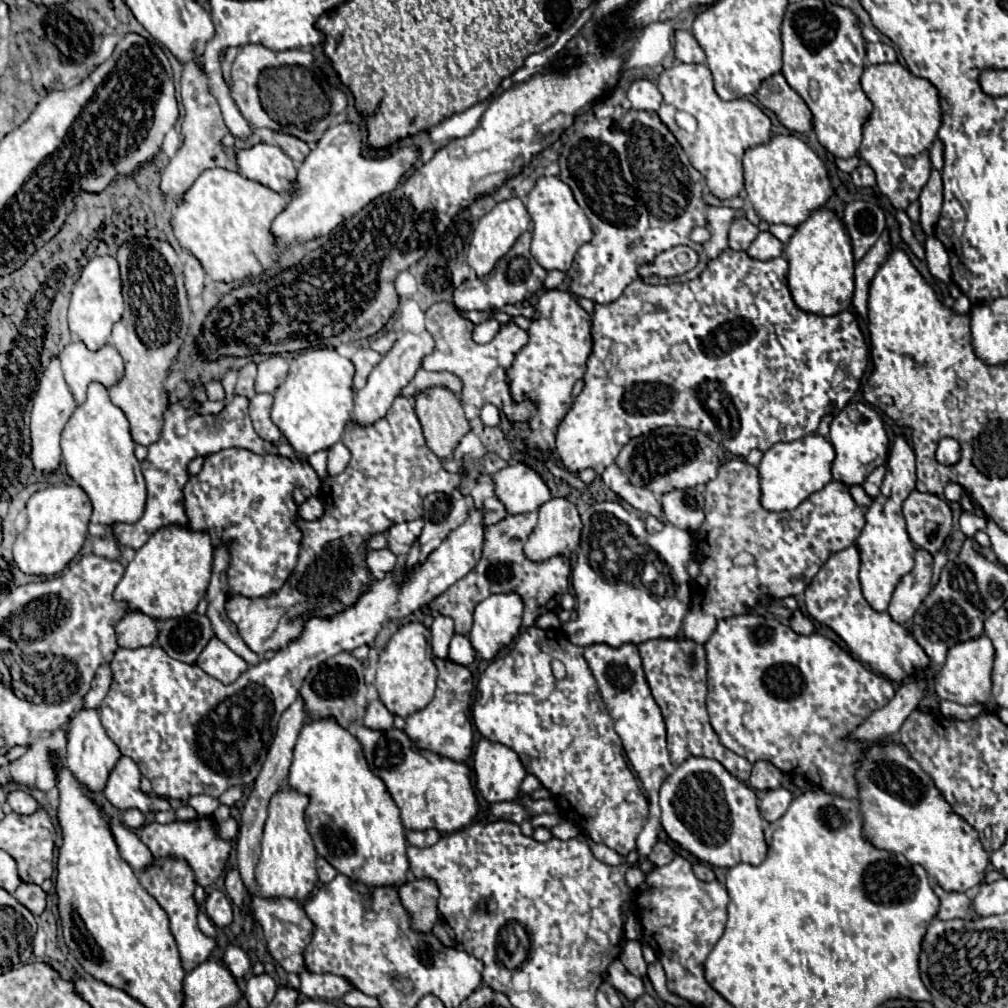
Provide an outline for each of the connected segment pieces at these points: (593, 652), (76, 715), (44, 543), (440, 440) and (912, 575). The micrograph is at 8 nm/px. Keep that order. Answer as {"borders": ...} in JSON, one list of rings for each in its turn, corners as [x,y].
{"borders":[[[[591,644],[585,646],[583,652],[595,680],[599,686],[599,692],[603,696],[603,702],[615,722],[615,732],[619,734],[625,754],[635,768],[639,780],[643,782],[645,790],[651,794],[649,797],[649,817],[636,840],[638,850],[638,862],[649,856],[653,846],[657,843],[661,831],[661,810],[659,806],[659,788],[665,782],[665,778],[673,772],[669,752],[667,752],[667,740],[665,740],[665,720],[661,714],[661,708],[657,708],[657,702],[653,700],[649,692],[649,684],[645,680],[645,672],[641,672],[641,656],[637,652],[635,644],[623,644],[621,648],[613,648],[609,644]]],[[[81,708],[81,710],[73,712],[73,716],[67,722],[65,732],[67,732],[65,764],[77,776],[77,780],[83,782],[89,790],[101,792],[105,788],[105,782],[107,782],[107,776],[109,776],[111,768],[121,758],[121,752],[111,742],[111,738],[107,736],[107,732],[105,732],[105,728],[101,724],[101,718],[99,718],[99,710],[95,710],[95,708]]],[[[47,486],[35,492],[27,502],[29,524],[13,544],[13,558],[19,570],[37,576],[59,574],[81,550],[91,510],[91,502],[79,486]]],[[[433,386],[433,388],[427,388],[425,392],[421,392],[417,398],[415,398],[415,414],[423,426],[423,436],[425,436],[425,442],[427,442],[427,448],[437,454],[439,458],[451,458],[459,440],[471,430],[469,428],[469,422],[465,418],[465,412],[463,412],[463,404],[461,400],[447,388],[441,388],[441,386]]],[[[917,548],[913,570],[901,578],[901,582],[893,590],[893,598],[887,608],[887,612],[895,622],[905,624],[915,614],[927,592],[931,590],[931,566],[933,566],[933,556]]]]}

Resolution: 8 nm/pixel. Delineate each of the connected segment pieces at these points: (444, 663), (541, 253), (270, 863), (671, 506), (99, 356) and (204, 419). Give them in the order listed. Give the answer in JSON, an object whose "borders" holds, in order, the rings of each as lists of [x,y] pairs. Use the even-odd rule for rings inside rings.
{"borders":[[[[435,658],[435,666],[439,670],[437,690],[431,704],[405,720],[405,734],[413,740],[417,748],[437,752],[455,762],[465,762],[473,750],[473,728],[469,722],[469,692],[473,690],[473,676],[469,668],[451,662],[449,658]],[[463,690],[469,690],[463,694]]],[[[541,176],[533,190],[527,196],[527,212],[533,220],[533,240],[531,240],[531,252],[535,260],[545,270],[561,270],[567,272],[573,264],[573,258],[577,250],[587,244],[593,236],[591,224],[587,216],[581,212],[579,204],[573,198],[571,188],[561,182],[557,176]]],[[[287,788],[279,790],[267,810],[267,822],[261,840],[261,856],[255,868],[255,880],[259,894],[267,900],[273,898],[291,898],[291,900],[307,900],[317,886],[317,872],[315,872],[315,846],[307,832],[303,810],[309,804],[309,798]]],[[[695,488],[673,490],[669,494],[663,494],[661,504],[665,520],[685,532],[695,532],[697,528],[701,528],[705,520],[703,516],[705,500]]],[[[73,340],[61,350],[59,360],[63,366],[65,382],[69,384],[77,404],[85,400],[89,382],[97,380],[109,388],[123,376],[121,354],[111,344],[105,344],[105,348],[93,352],[85,348],[81,340]]],[[[235,396],[235,398],[233,398],[219,414],[215,414],[215,416],[213,416],[213,414],[201,416],[201,414],[197,414],[195,408],[185,410],[181,404],[173,404],[173,406],[169,406],[169,408],[165,410],[165,414],[163,414],[165,422],[163,422],[159,440],[149,446],[149,454],[147,454],[147,458],[141,462],[143,476],[145,476],[145,482],[147,482],[147,506],[145,506],[145,514],[143,514],[143,517],[138,522],[135,522],[135,524],[125,524],[125,526],[121,526],[121,522],[117,522],[117,524],[111,526],[111,532],[113,532],[113,536],[117,538],[117,542],[119,542],[121,546],[129,546],[129,548],[137,550],[137,548],[141,548],[141,546],[149,540],[153,532],[157,532],[157,530],[163,528],[163,526],[169,526],[169,524],[187,526],[187,516],[185,516],[185,508],[183,508],[183,486],[185,486],[185,482],[189,480],[187,466],[189,466],[189,462],[191,462],[193,458],[197,458],[197,456],[209,456],[209,454],[215,454],[215,452],[219,452],[219,450],[223,450],[223,448],[233,448],[233,446],[235,446],[235,448],[247,448],[247,450],[251,450],[251,452],[255,452],[255,454],[277,452],[277,448],[275,448],[271,442],[261,440],[261,438],[257,436],[257,432],[253,430],[251,420],[249,420],[249,416],[247,416],[247,404],[249,404],[247,398]]]]}

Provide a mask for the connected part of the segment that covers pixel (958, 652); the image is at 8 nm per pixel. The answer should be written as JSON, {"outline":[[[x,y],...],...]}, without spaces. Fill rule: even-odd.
{"outline":[[[987,636],[977,640],[961,642],[947,652],[947,662],[935,676],[935,692],[941,700],[951,700],[957,704],[979,704],[991,698],[991,672],[993,672],[995,648]]]}

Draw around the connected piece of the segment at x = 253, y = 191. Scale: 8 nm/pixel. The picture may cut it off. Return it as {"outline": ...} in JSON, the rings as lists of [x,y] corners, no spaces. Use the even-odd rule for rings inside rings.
{"outline":[[[207,168],[181,196],[181,202],[171,214],[171,226],[181,250],[193,254],[209,278],[233,282],[251,274],[261,274],[277,262],[277,244],[269,228],[285,206],[287,198],[283,194],[277,194],[239,172]]]}

